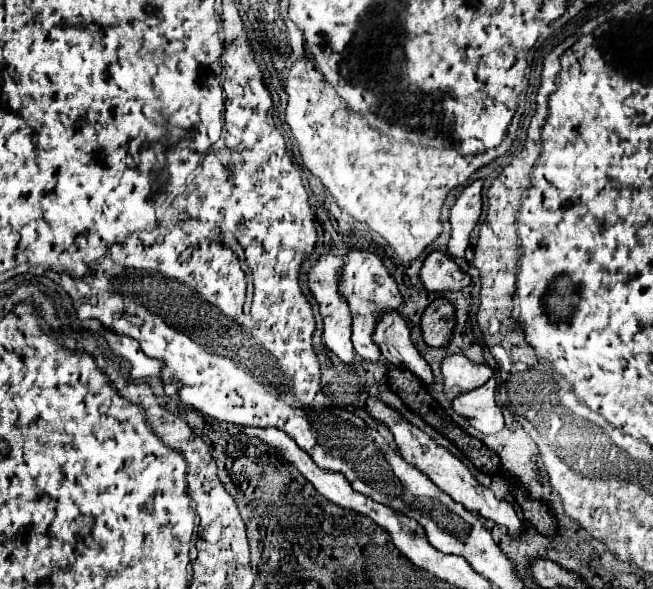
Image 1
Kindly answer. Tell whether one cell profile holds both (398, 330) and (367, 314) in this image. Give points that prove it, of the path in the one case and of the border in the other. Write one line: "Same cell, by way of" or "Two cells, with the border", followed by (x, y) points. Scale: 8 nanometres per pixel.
Two cells, with the border (383, 360), (382, 352), (379, 350), (378, 344), (375, 344), (373, 340), (375, 326), (383, 314), (394, 311), (402, 313)

